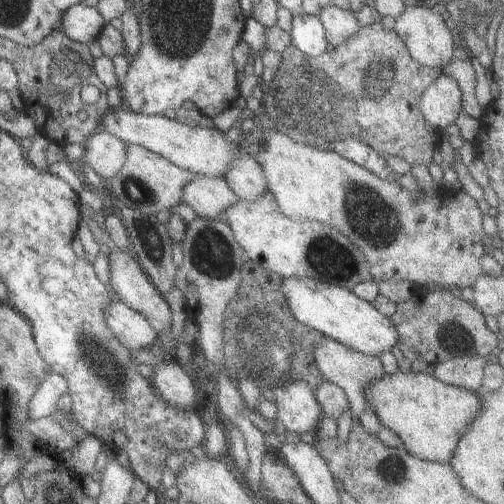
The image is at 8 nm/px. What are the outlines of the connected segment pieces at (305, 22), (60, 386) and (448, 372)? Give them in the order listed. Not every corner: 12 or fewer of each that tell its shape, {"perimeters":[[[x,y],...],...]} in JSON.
{"perimeters":[[[291,14],[291,46],[309,58],[329,50],[317,16]],[[47,372],[27,400],[27,418],[53,414],[67,392],[63,376]],[[457,356],[435,364],[445,384],[477,392],[483,356]]]}

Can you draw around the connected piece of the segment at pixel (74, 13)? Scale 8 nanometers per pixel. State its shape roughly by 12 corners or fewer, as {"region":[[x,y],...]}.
{"region":[[87,4],[67,8],[61,32],[91,44],[105,28],[97,8]]}

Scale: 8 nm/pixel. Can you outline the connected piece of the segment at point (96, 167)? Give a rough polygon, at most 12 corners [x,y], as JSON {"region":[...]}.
{"region":[[103,130],[89,134],[81,160],[101,180],[115,176],[127,144]]}

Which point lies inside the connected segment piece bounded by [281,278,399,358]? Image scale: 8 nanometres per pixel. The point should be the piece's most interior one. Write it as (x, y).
(333, 310)

